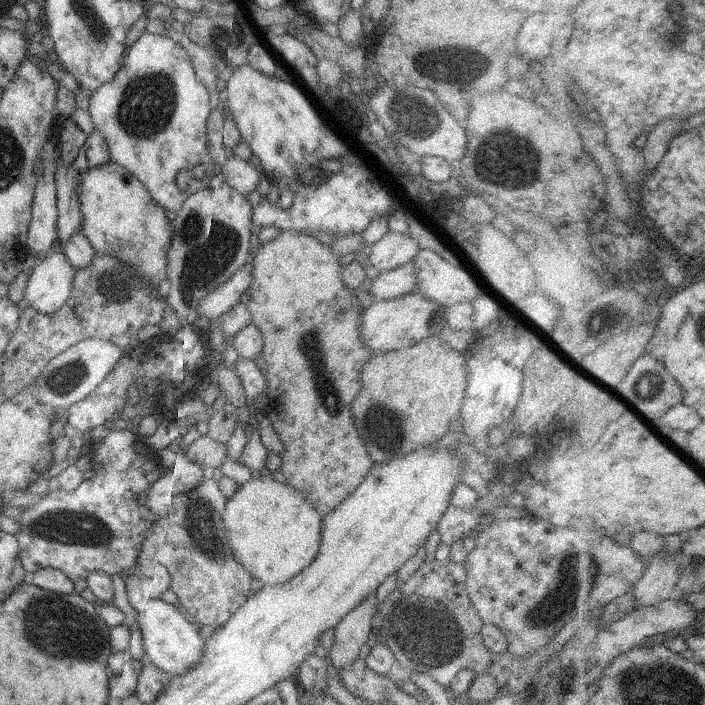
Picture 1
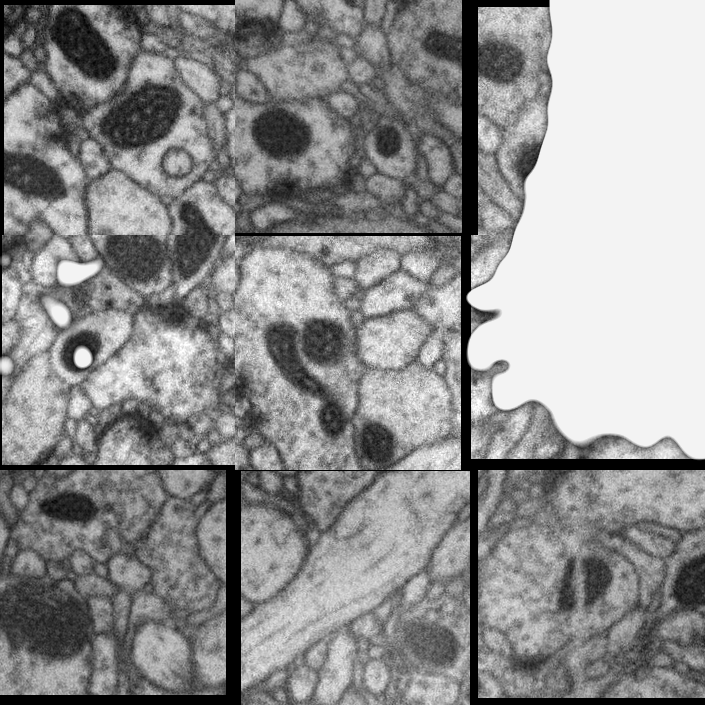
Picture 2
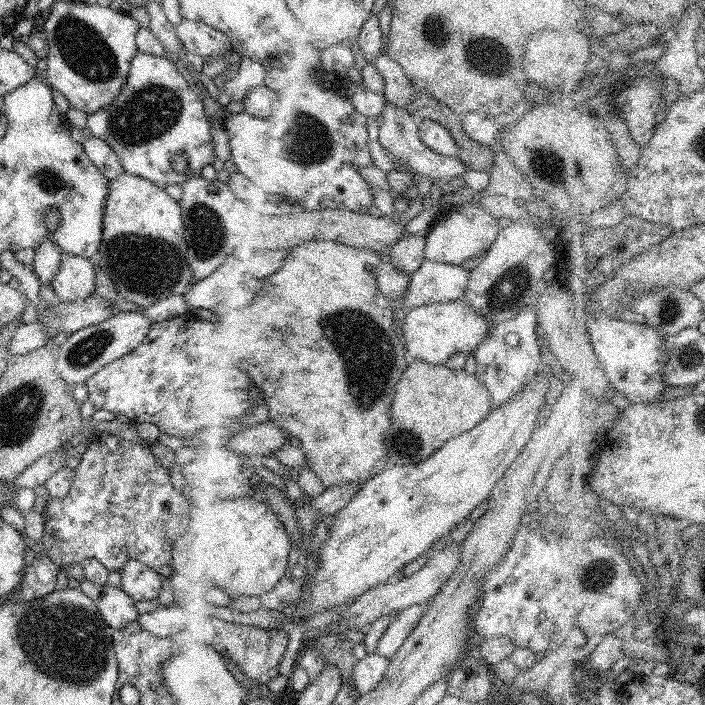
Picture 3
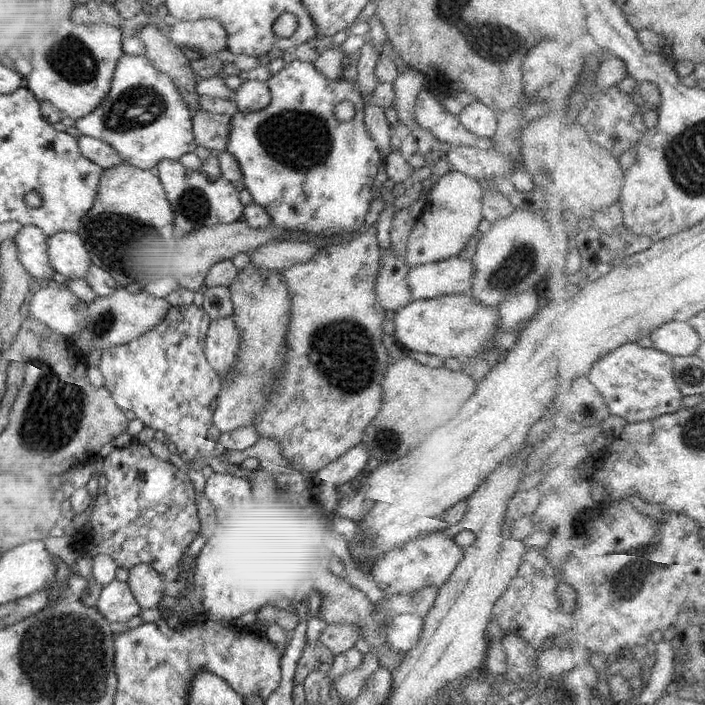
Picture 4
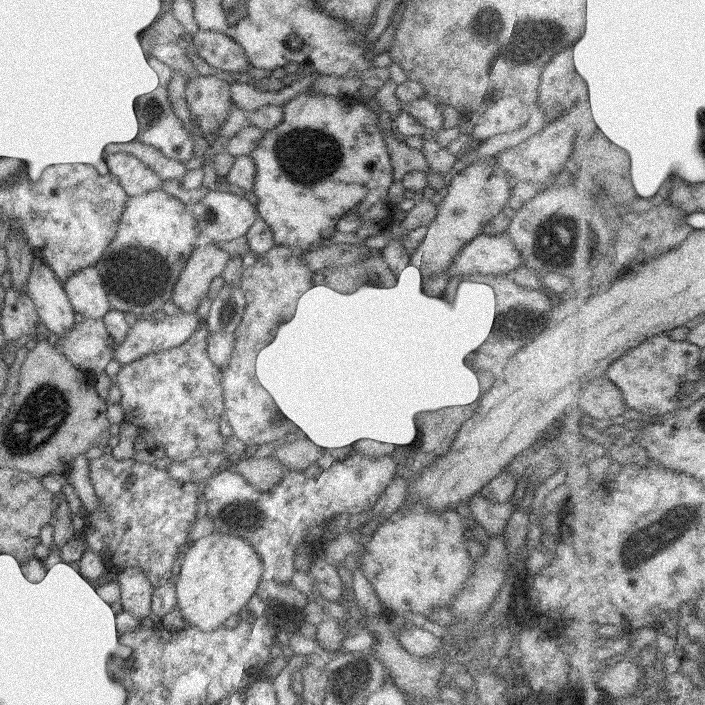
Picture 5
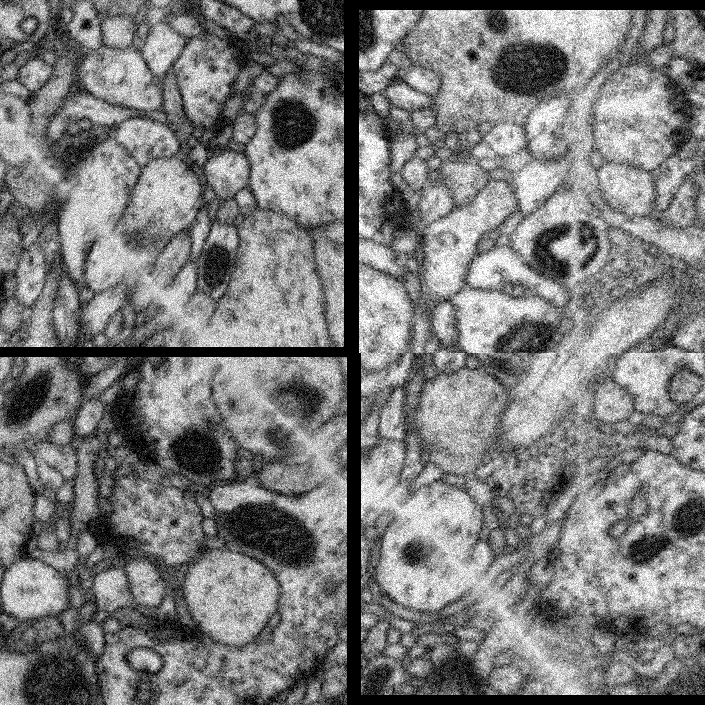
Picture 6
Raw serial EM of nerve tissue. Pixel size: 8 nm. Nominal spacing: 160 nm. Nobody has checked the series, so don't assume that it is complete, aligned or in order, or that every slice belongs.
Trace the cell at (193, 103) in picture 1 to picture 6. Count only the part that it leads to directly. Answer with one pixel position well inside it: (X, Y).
(162, 46)

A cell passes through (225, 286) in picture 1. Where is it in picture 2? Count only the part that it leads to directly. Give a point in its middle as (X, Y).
(231, 275)

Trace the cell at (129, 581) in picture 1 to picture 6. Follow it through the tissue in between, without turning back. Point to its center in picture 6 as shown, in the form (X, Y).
(147, 587)

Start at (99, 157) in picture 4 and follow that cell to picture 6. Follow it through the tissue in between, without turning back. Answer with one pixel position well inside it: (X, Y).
(145, 140)

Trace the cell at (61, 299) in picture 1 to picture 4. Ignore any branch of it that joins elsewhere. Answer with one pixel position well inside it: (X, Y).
(67, 255)

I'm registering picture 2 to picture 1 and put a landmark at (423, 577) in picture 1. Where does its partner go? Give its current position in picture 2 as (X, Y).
(418, 591)

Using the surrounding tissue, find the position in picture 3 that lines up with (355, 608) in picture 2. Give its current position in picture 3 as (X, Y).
(352, 602)

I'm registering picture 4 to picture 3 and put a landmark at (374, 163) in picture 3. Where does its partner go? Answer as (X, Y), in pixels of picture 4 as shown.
(364, 159)

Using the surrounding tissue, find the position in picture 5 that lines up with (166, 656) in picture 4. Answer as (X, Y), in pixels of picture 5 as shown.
(154, 660)

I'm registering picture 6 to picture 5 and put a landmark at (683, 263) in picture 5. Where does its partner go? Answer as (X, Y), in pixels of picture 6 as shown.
(678, 268)

